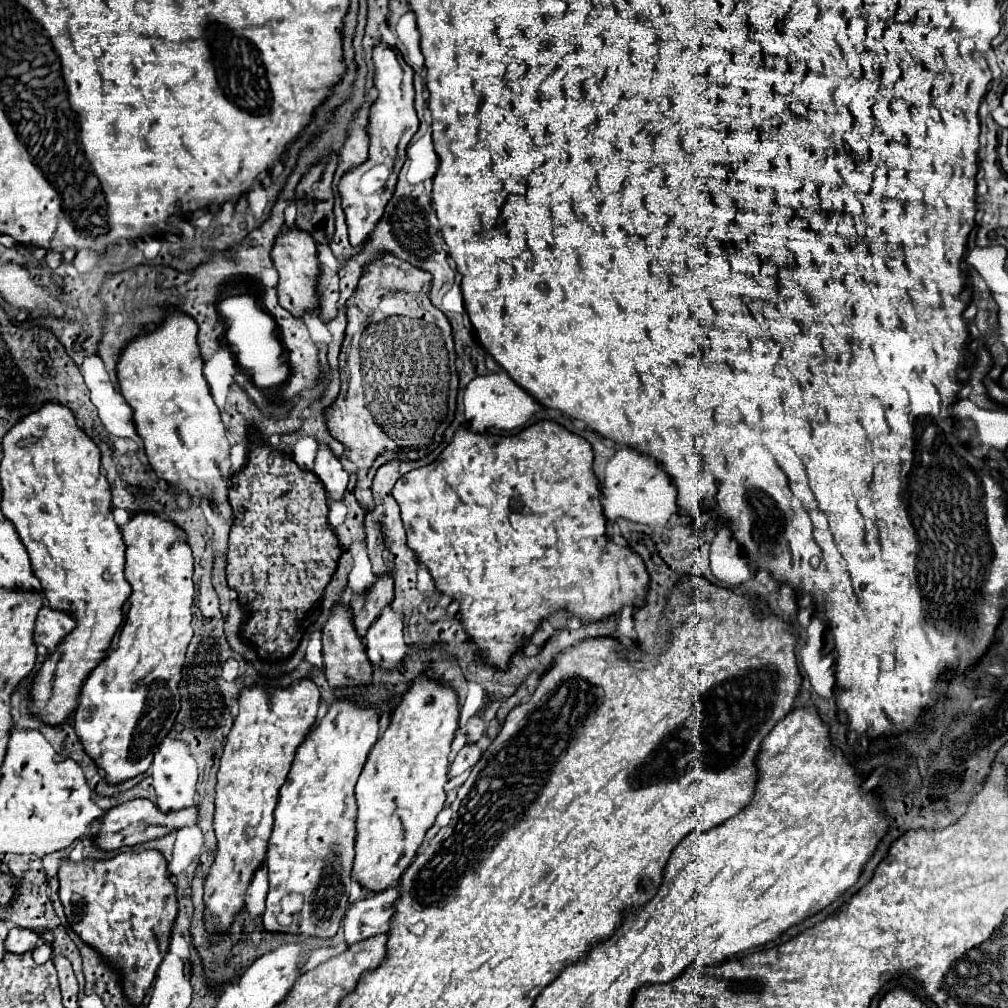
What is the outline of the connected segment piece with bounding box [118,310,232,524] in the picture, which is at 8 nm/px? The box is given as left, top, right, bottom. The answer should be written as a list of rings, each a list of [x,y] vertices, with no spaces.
[[[176,312],[150,334],[130,342],[118,362],[118,380],[122,396],[134,408],[138,436],[144,442],[148,462],[158,478],[190,498],[210,498],[232,524],[228,504],[230,486],[230,444],[226,430],[212,400],[208,382],[202,374],[202,356],[196,344],[196,322]]]

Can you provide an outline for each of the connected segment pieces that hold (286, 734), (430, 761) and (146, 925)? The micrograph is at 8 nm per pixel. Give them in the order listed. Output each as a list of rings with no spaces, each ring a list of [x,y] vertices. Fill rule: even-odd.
[[[300,680],[286,690],[264,690],[260,686],[244,688],[240,694],[240,714],[228,734],[224,754],[220,758],[216,800],[214,800],[214,832],[218,840],[216,856],[204,882],[204,926],[208,934],[228,932],[236,914],[246,904],[246,890],[254,872],[262,866],[266,858],[266,846],[274,824],[274,808],[278,802],[278,790],[286,782],[296,748],[304,742],[306,734],[312,730],[318,712],[320,692],[312,680]]]
[[[428,676],[418,678],[410,690],[404,694],[398,708],[392,712],[390,726],[384,732],[384,738],[376,742],[372,748],[368,762],[356,784],[356,848],[354,848],[354,864],[352,878],[370,892],[382,892],[394,888],[400,882],[402,872],[414,860],[426,832],[434,826],[436,816],[444,808],[446,792],[444,784],[448,782],[448,756],[450,744],[454,740],[458,728],[458,696],[452,688],[446,688],[438,680],[430,680]]]
[[[158,850],[122,852],[112,860],[62,860],[60,864],[60,900],[72,930],[84,944],[94,948],[104,962],[108,962],[122,980],[122,992],[132,1006],[140,1006],[150,984],[156,978],[156,970],[166,956],[172,924],[178,916],[176,890],[166,872],[166,860]]]

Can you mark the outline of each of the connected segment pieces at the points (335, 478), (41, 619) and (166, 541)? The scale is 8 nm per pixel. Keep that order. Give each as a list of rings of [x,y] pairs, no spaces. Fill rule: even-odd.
[[[320,446],[318,448],[314,474],[322,480],[322,484],[324,484],[326,494],[328,494],[330,500],[342,500],[344,498],[344,492],[348,488],[348,474],[344,472],[342,464],[330,452],[328,446]]]
[[[42,606],[34,628],[34,642],[42,644],[48,650],[54,650],[60,644],[60,640],[72,632],[72,628],[74,618],[70,618],[64,612],[52,610],[50,606]]]
[[[140,512],[122,528],[122,538],[126,544],[124,574],[132,586],[132,596],[124,606],[124,622],[118,628],[104,662],[94,668],[82,686],[80,706],[74,714],[74,730],[84,746],[84,752],[98,768],[104,770],[104,780],[108,784],[122,784],[144,774],[152,764],[154,750],[158,750],[162,738],[170,734],[174,718],[180,710],[178,682],[186,662],[186,648],[192,640],[190,608],[194,598],[194,562],[192,550],[186,544],[186,534],[166,518]]]

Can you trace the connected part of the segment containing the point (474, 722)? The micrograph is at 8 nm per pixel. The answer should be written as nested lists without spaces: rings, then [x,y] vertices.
[[[472,716],[470,720],[468,720],[468,724],[462,728],[462,732],[464,732],[464,736],[468,738],[466,740],[466,744],[476,744],[480,738],[482,738],[482,734],[484,734],[484,720],[480,718],[480,716]]]

